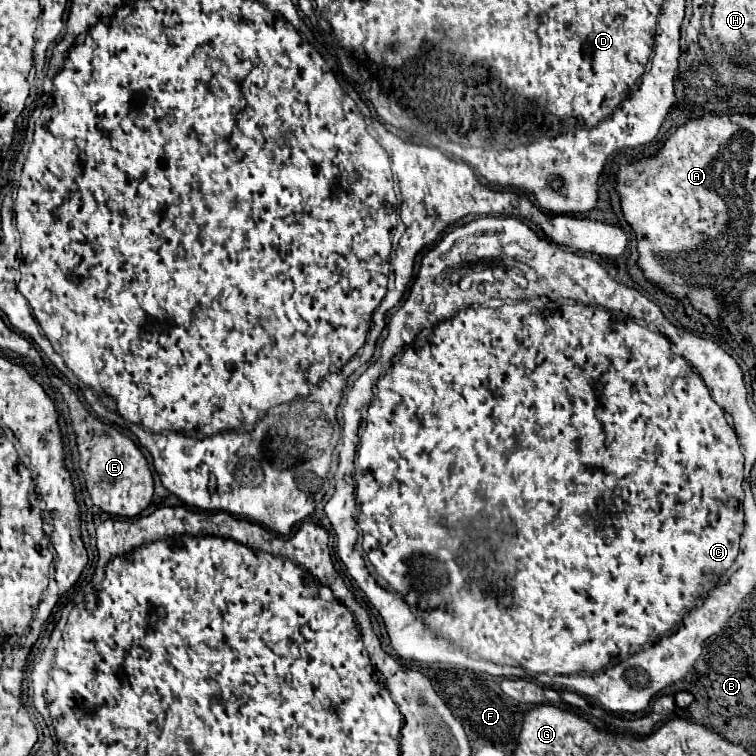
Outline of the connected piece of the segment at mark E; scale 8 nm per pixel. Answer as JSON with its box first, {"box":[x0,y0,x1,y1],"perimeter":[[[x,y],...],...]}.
{"box":[54,378,154,518],"perimeter":[[[54,378],[54,382],[56,388],[62,392],[70,410],[72,428],[76,434],[76,446],[80,454],[80,470],[84,474],[86,488],[92,502],[100,510],[112,516],[124,516],[124,518],[138,516],[148,508],[154,494],[154,480],[152,480],[148,460],[132,442],[132,438],[128,438],[126,434],[118,432],[114,426],[104,424],[102,420],[92,416],[66,382],[62,382],[60,378]]]}

